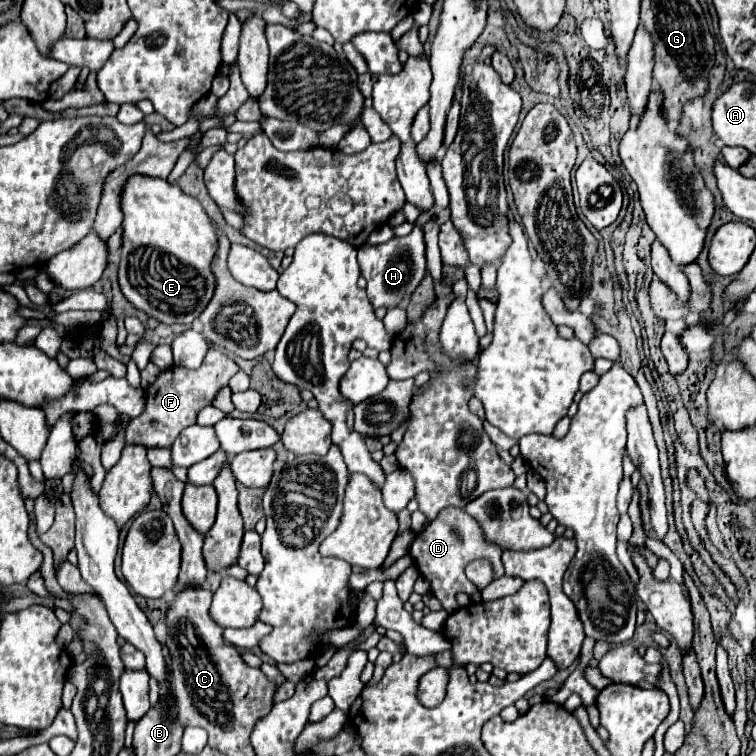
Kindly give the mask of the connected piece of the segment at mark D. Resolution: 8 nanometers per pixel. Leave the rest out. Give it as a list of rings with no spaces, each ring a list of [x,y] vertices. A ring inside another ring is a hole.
[[[460,508],[444,510],[444,514],[440,514],[440,518],[432,520],[416,536],[416,540],[412,544],[412,550],[410,550],[412,558],[416,560],[418,570],[422,572],[422,576],[432,586],[432,594],[442,602],[442,606],[444,606],[444,610],[448,614],[452,614],[452,612],[458,610],[458,602],[456,602],[456,594],[458,592],[466,592],[466,594],[476,592],[476,588],[468,582],[468,578],[464,574],[466,564],[472,562],[472,560],[476,560],[476,558],[486,558],[486,560],[492,562],[496,578],[500,578],[500,576],[504,576],[502,552],[504,552],[504,548],[488,542],[484,538],[484,532],[482,532],[480,524],[472,516],[468,516],[464,510],[460,510]],[[456,532],[460,536],[456,536]]]

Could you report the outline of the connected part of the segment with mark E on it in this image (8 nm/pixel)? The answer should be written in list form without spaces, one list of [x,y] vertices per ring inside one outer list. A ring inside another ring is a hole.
[[[132,176],[120,202],[124,210],[124,246],[118,284],[124,298],[158,322],[190,326],[216,290],[210,264],[218,252],[218,236],[210,216],[194,196],[160,178]]]

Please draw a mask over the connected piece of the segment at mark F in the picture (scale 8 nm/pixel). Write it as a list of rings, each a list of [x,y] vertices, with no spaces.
[[[210,346],[200,368],[188,370],[182,366],[172,366],[160,372],[156,382],[146,390],[146,410],[138,418],[132,418],[126,428],[126,444],[144,444],[148,448],[172,448],[172,442],[178,438],[178,434],[190,424],[196,424],[196,414],[204,406],[210,406],[214,402],[218,390],[228,386],[230,378],[238,370],[240,368],[232,358]]]

